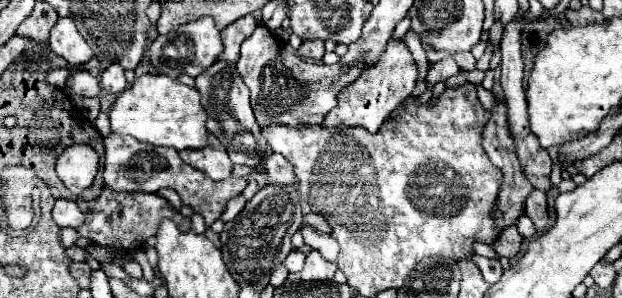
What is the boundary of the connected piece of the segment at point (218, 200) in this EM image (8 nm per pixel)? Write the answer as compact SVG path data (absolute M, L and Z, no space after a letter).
M107 135L105 137L105 171L103 171L107 187L113 191L145 191L155 193L157 189L171 187L179 193L183 205L193 207L195 213L203 215L205 223L211 225L215 219L221 217L225 211L225 205L231 197L239 195L243 191L241 177L229 177L223 181L213 181L201 171L193 169L191 165L183 163L179 153L171 147L149 147L145 143L139 143L133 137L121 137L121 135Z

